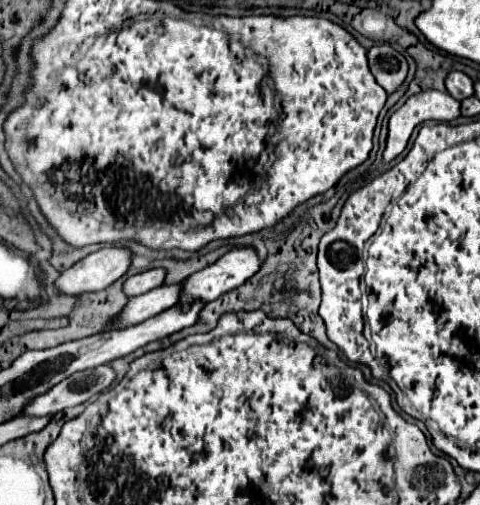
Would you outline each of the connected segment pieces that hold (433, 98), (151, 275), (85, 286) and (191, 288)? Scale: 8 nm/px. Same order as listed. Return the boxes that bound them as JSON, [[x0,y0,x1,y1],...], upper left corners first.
[[384,91,460,163],[124,269,166,297],[56,247,132,295],[180,247,262,303]]

